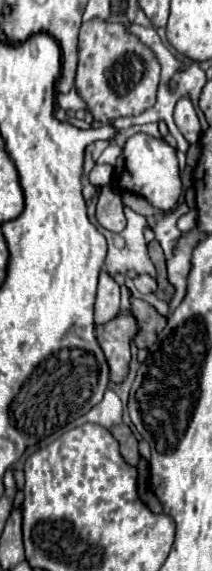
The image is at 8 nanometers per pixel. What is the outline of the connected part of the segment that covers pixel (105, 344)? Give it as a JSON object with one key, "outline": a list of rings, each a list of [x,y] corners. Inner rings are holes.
{"outline":[[[128,311],[126,315],[118,315],[110,327],[102,327],[98,331],[96,327],[96,337],[98,343],[108,359],[110,365],[110,381],[122,381],[128,373],[128,363],[130,363],[130,341],[136,335],[136,319]]]}

